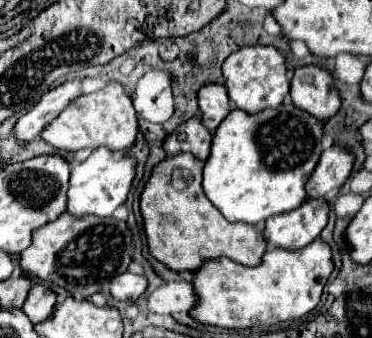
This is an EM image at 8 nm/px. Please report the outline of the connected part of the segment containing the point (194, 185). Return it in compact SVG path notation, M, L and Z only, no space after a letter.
M186 153L168 157L152 169L140 195L140 213L150 255L178 273L194 271L204 259L216 257L230 257L242 265L258 265L268 249L262 243L262 235L258 235L260 229L246 223L226 221L224 215L206 199L200 183L202 161Z

